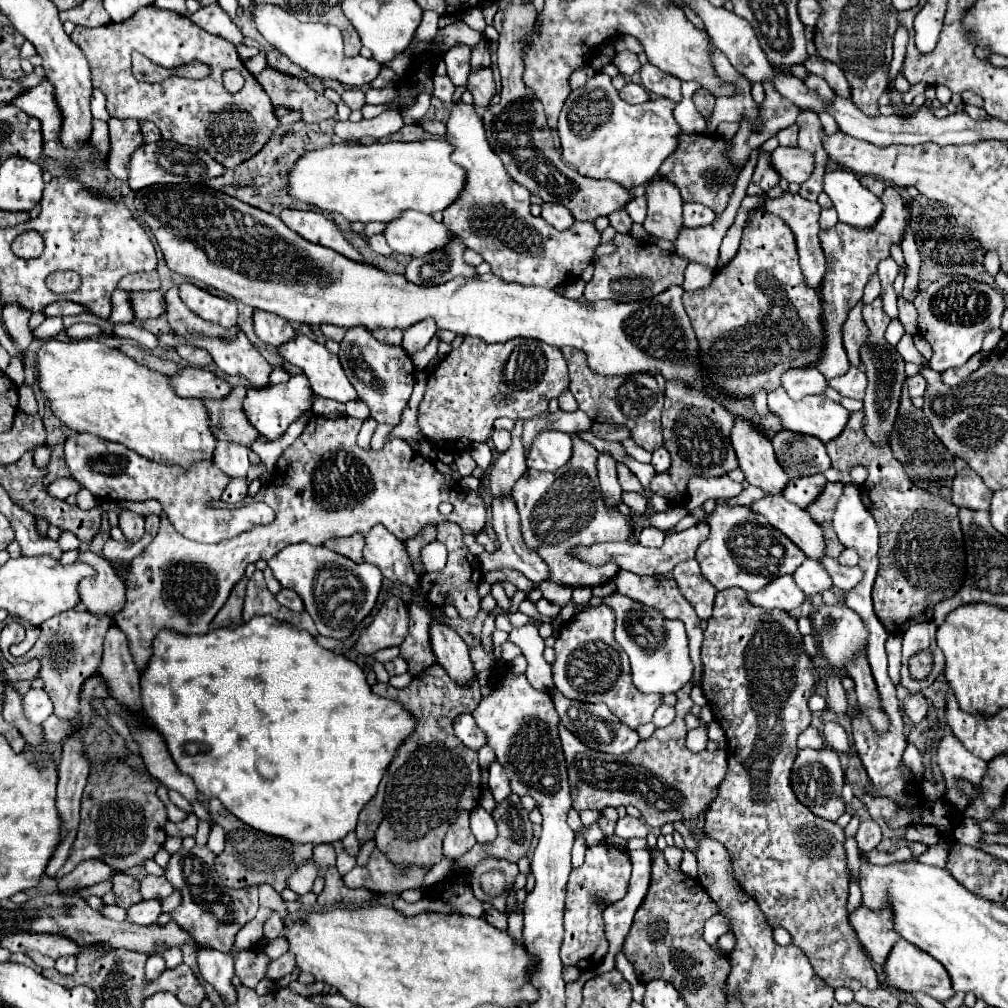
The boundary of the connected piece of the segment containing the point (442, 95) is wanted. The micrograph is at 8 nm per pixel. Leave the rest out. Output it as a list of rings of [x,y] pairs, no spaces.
[[[435,76],[433,78],[433,94],[439,100],[443,100],[443,102],[449,104],[451,98],[453,98],[453,90],[455,90],[455,86],[451,84],[451,80],[447,76]]]

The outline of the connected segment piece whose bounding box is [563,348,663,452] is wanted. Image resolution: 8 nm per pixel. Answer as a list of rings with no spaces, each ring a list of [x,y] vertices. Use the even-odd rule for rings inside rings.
[[[563,348],[563,356],[569,364],[569,380],[571,394],[575,396],[579,410],[583,410],[593,422],[609,422],[615,426],[623,426],[629,430],[633,442],[647,452],[661,448],[661,410],[663,410],[663,394],[655,382],[655,378],[645,374],[629,374],[629,376],[597,376],[591,374],[587,360],[581,350]]]

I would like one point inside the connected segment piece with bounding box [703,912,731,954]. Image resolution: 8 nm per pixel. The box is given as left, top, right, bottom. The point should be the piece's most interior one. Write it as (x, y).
(718, 924)

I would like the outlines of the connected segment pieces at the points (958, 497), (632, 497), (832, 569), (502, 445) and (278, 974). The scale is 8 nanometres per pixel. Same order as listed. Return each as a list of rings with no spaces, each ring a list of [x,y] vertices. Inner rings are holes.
[[[971,470],[969,474],[957,474],[953,482],[953,504],[957,508],[969,510],[989,510],[993,492],[983,484],[983,480]]]
[[[625,492],[623,494],[623,502],[635,512],[641,515],[646,515],[649,510],[647,510],[647,498],[643,494],[637,494],[637,492]]]
[[[829,556],[827,558],[821,558],[821,564],[829,572],[829,576],[833,580],[833,586],[837,586],[843,592],[851,590],[853,586],[857,586],[863,580],[863,570],[859,566],[853,566],[853,568],[839,566],[839,562],[835,562]]]
[[[493,430],[491,440],[493,440],[493,446],[497,452],[505,452],[511,446],[511,434],[507,430]]]
[[[287,952],[287,954],[283,954],[281,958],[277,958],[277,960],[273,960],[273,962],[269,964],[267,978],[269,978],[269,980],[283,978],[283,976],[291,974],[291,972],[293,972],[293,968],[295,968],[295,956],[293,956],[291,952]]]

